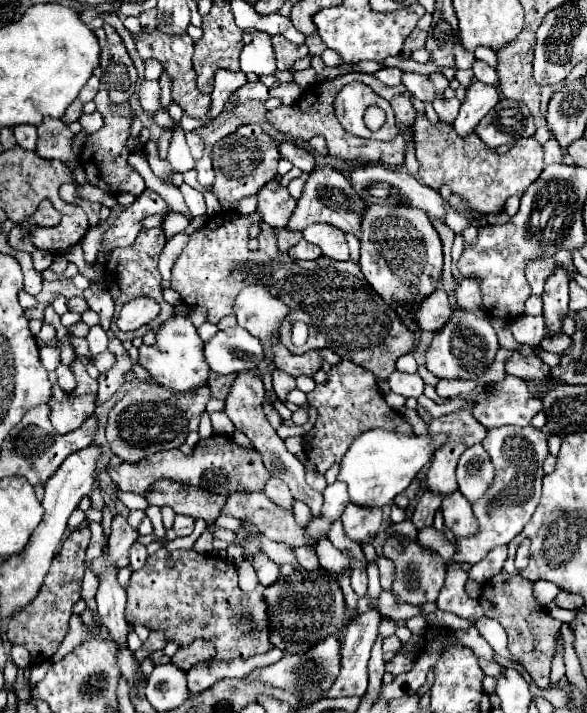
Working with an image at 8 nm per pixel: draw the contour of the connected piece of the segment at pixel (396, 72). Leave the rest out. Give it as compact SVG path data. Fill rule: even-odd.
M383 68L379 72L375 72L375 76L387 84L387 86L397 86L401 84L401 76L403 76L403 70L401 68Z

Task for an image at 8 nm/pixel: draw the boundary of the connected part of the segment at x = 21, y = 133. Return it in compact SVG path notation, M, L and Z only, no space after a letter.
M15 126L17 144L25 150L35 150L37 146L37 128L35 126Z

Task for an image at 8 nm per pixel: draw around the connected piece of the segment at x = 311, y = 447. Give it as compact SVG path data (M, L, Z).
M347 360L331 366L331 370L327 372L327 380L323 384L317 384L315 390L307 394L307 400L311 406L317 408L319 418L311 432L303 436L303 446L305 456L315 462L319 474L325 474L325 470L337 464L343 458L345 450L351 446L351 442L363 432L383 428L395 434L411 434L411 426L403 420L403 416L387 406L373 374Z

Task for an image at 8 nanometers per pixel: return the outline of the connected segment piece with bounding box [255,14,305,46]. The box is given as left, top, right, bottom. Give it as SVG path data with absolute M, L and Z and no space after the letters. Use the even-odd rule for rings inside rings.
M271 14L271 16L259 16L261 20L257 22L255 30L265 30L269 34L283 34L289 42L301 46L305 44L305 36L301 32L295 30L295 26L291 24L289 18L281 16L281 14Z

